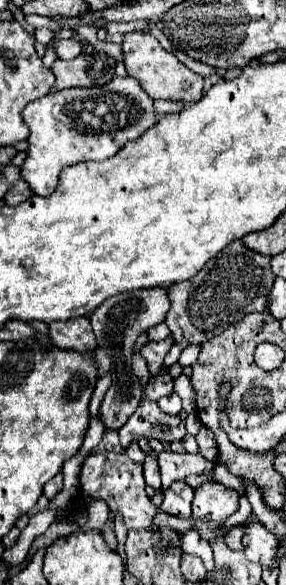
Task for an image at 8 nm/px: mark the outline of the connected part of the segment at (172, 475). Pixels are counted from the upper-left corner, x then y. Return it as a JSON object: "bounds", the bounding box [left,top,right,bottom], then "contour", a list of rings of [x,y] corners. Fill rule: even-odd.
{"bounds":[158,450,214,490],"contour":[[[164,450],[158,452],[158,466],[162,472],[162,490],[168,490],[172,482],[184,480],[192,474],[214,474],[214,460],[200,454],[176,454]]]}

